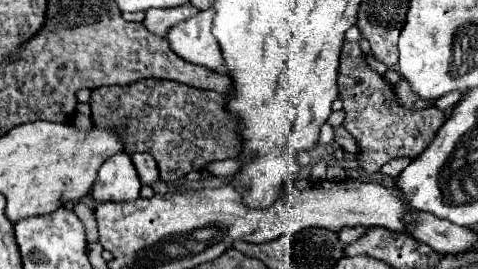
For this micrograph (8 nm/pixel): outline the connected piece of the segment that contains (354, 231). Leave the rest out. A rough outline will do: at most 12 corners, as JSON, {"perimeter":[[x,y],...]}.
{"perimeter":[[344,228],[340,232],[344,244],[352,244],[366,234],[368,228]]}

